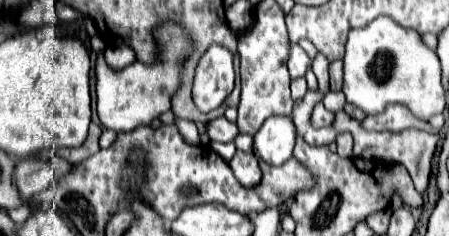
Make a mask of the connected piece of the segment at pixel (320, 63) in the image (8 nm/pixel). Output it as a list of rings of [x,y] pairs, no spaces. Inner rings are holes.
[[[317,54],[317,58],[313,60],[313,72],[319,80],[319,92],[325,96],[329,92],[329,62],[323,54]]]

